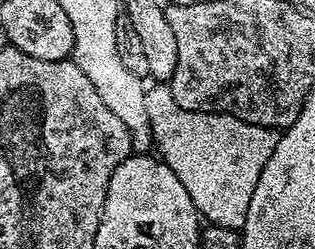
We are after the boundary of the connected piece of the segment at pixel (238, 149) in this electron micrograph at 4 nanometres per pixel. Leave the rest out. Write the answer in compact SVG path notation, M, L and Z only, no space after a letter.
M165 84L153 87L146 90L146 102L157 156L184 183L184 191L188 191L198 208L199 218L225 229L241 230L248 215L248 203L252 203L252 191L256 191L264 163L276 151L279 134L231 117L229 113L193 113L182 109Z

